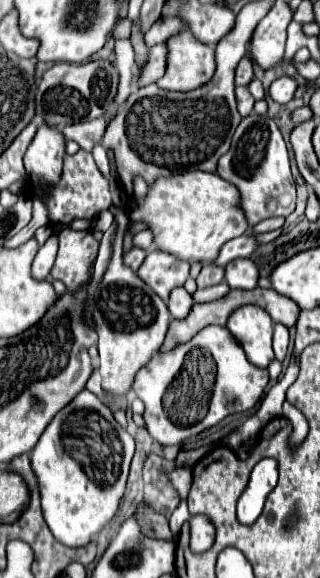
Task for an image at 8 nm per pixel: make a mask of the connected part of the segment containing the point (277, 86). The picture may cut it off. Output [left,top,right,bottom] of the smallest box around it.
[270,75,298,103]

